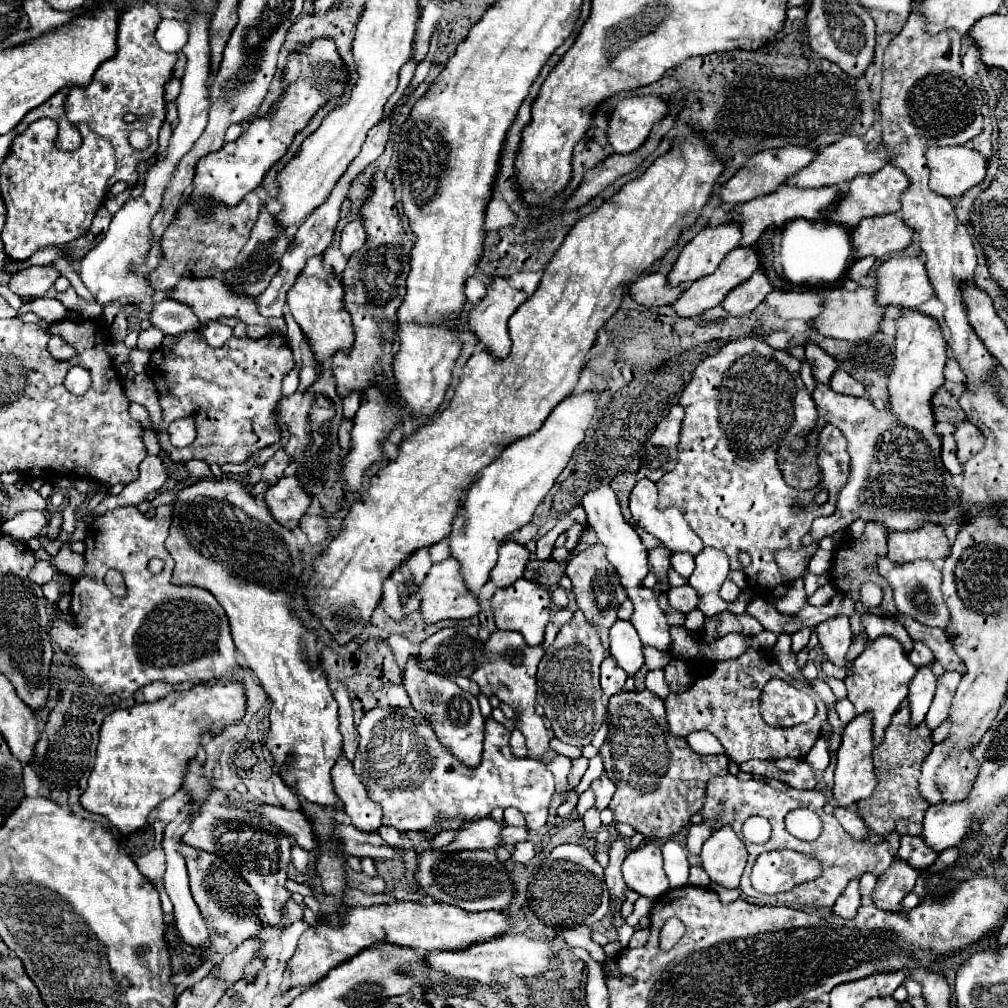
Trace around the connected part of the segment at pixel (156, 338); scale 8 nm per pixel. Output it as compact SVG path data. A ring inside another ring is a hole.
M151 327L147 334L145 330L142 330L138 336L137 347L142 351L152 353L162 346L163 338L164 334L156 327Z

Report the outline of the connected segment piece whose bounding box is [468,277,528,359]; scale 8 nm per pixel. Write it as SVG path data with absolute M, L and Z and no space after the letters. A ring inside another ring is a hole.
M498 277L498 279L494 279L494 281L490 283L486 297L468 311L468 329L476 335L478 343L480 343L488 353L492 353L496 359L508 357L510 345L512 345L512 341L510 341L510 337L508 337L508 319L510 319L510 315L512 315L526 299L528 299L526 293L522 293L522 291L518 291L518 289L512 289L506 279Z

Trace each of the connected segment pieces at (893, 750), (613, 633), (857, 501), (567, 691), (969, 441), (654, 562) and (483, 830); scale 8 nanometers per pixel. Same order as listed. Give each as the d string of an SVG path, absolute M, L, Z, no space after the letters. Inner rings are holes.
M906 705L894 713L886 737L880 747L874 749L874 773L876 773L876 789L868 799L856 803L858 815L866 821L868 829L872 829L880 837L888 837L888 833L898 831L898 835L920 835L922 833L922 819L926 809L930 807L918 793L918 777L922 761L926 753L932 749L930 739L920 737L920 729L910 729L910 709Z
M618 619L610 627L610 653L628 677L634 677L642 669L644 647L642 641L638 641L638 633L630 621Z
M904 309L902 317L896 321L896 363L890 371L888 379L888 393L890 403L888 409L880 411L874 407L874 403L868 397L852 397L852 395L838 395L828 385L816 385L814 391L814 403L818 409L818 415L826 419L826 423L836 425L842 435L848 441L848 455L850 455L850 477L848 483L842 487L836 503L836 511L830 517L820 517L814 521L810 535L814 543L820 543L822 537L836 533L842 527L852 525L856 519L878 521L880 525L894 527L894 531L904 529L906 525L922 527L926 521L936 523L940 527L948 525L962 525L962 505L960 505L960 491L952 483L952 475L944 469L940 459L940 445L942 439L934 431L934 413L932 413L932 397L934 393L944 385L944 365L946 365L946 339L942 333L942 327L936 319ZM890 419L894 419L900 427L910 427L914 431L894 431L890 425Z
M580 609L574 611L572 621L560 629L538 665L538 703L544 707L544 717L552 723L552 731L562 743L576 747L590 745L604 721L606 705L600 689L602 659L604 649L596 627L586 621Z
M964 421L960 425L956 425L956 431L954 431L954 439L958 443L958 461L960 463L966 463L974 453L978 453L984 445L984 439L982 439L982 433L970 423L970 421Z
M656 547L648 551L648 565L650 565L650 573L656 575L658 585L662 587L662 593L666 593L668 587L668 567L670 567L670 549Z
M484 817L482 821L474 821L470 825L466 825L450 845L442 847L442 851L446 853L458 853L462 849L484 849L484 851L494 851L498 847L498 837L500 837L500 831L502 827L490 819L490 817Z

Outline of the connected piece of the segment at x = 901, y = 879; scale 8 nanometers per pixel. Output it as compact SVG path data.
M896 859L890 869L886 869L878 879L872 893L872 901L876 907L884 911L904 911L902 899L914 889L918 871L912 869L906 861Z

